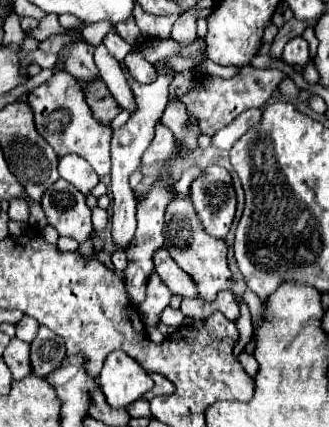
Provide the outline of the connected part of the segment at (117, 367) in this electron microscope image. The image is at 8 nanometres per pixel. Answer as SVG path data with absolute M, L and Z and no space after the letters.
M122 350L108 354L98 382L112 408L126 408L154 386L148 372Z

